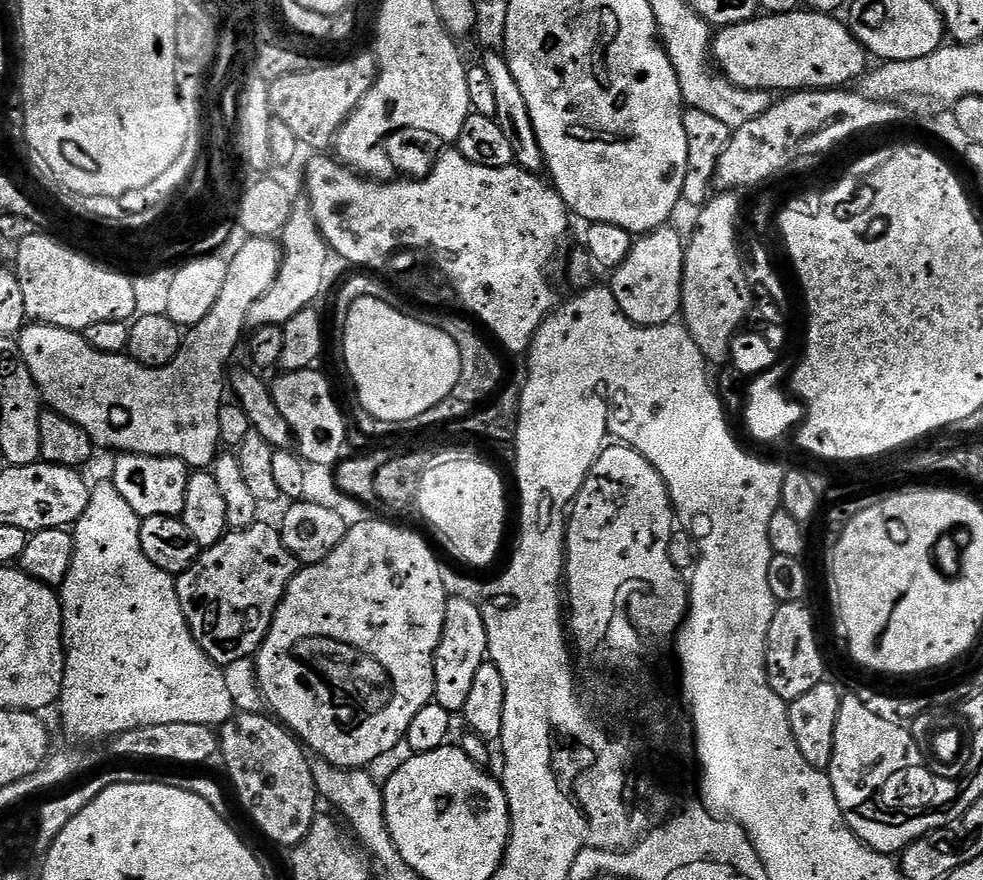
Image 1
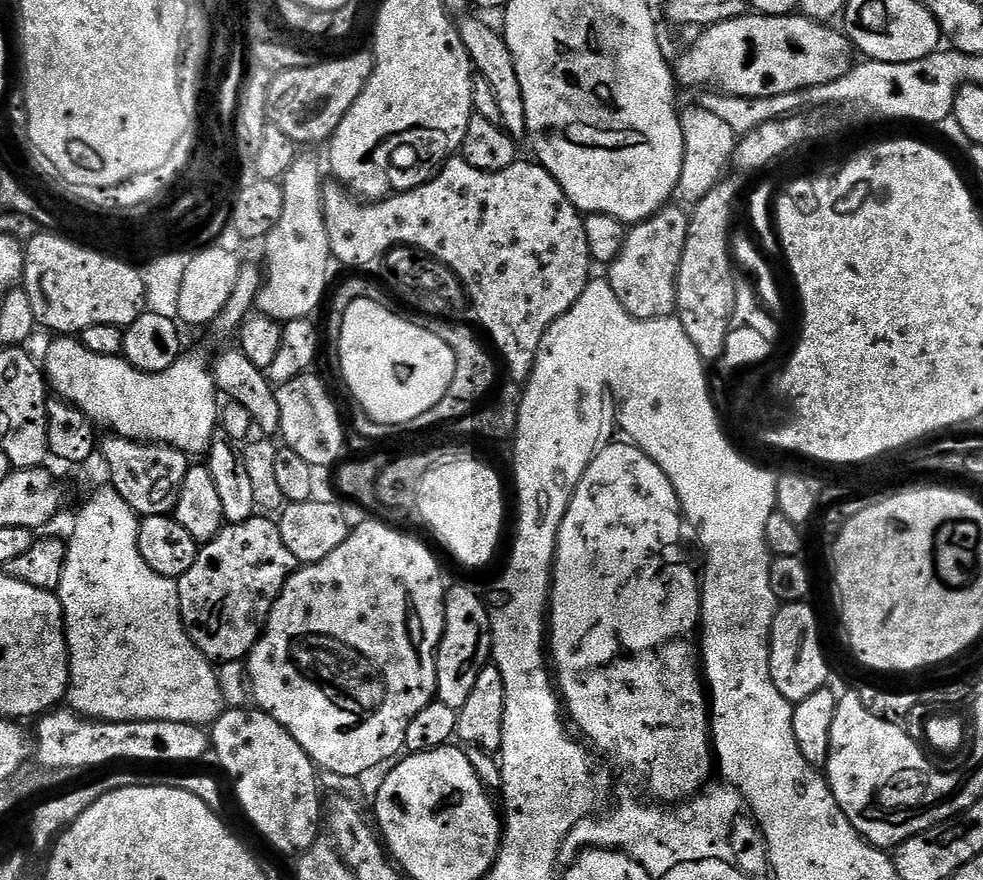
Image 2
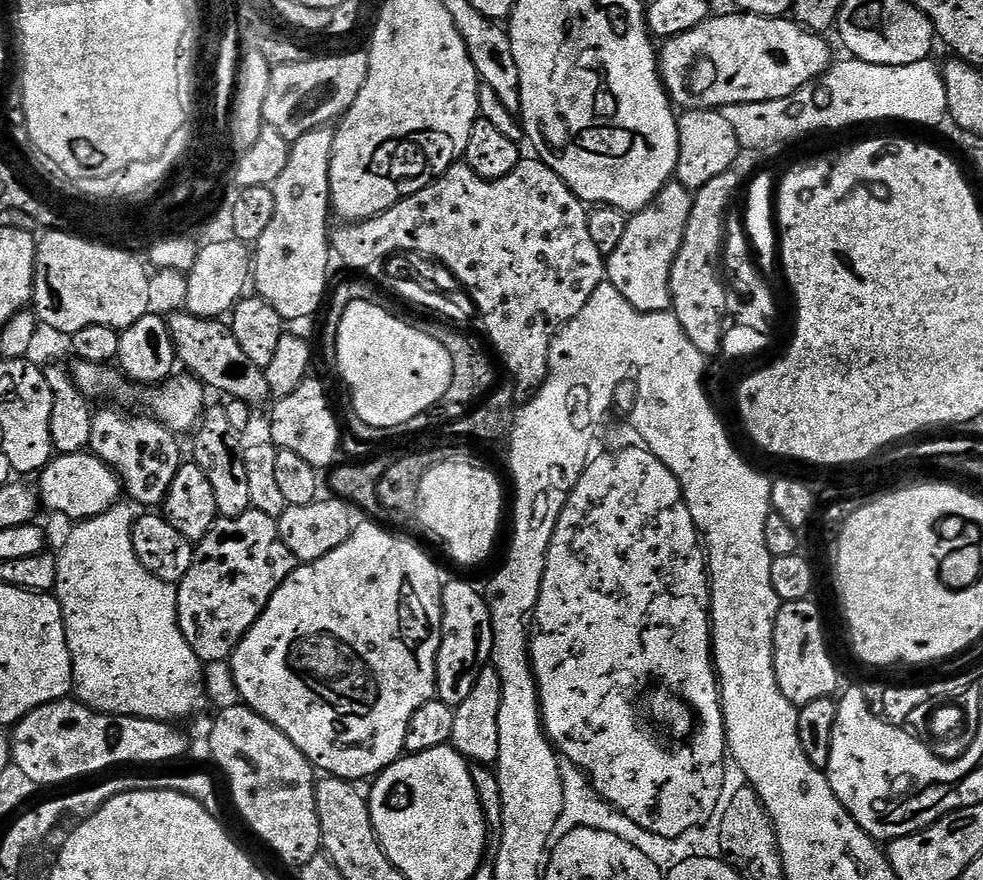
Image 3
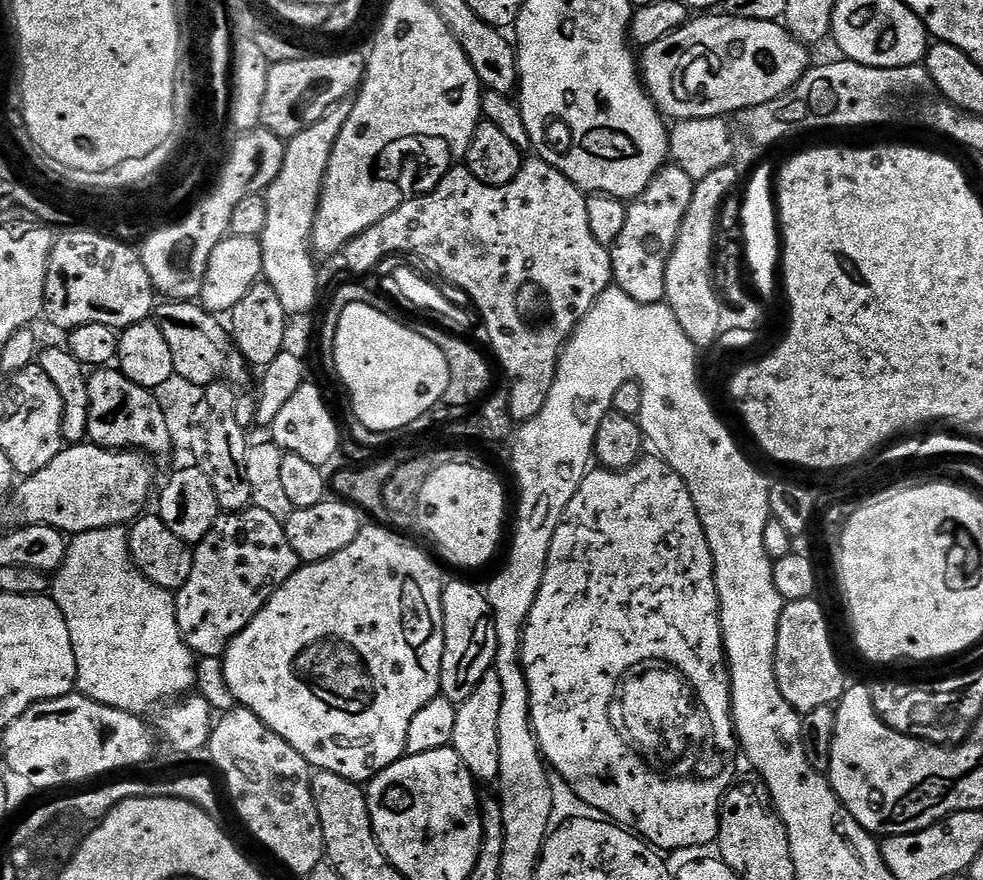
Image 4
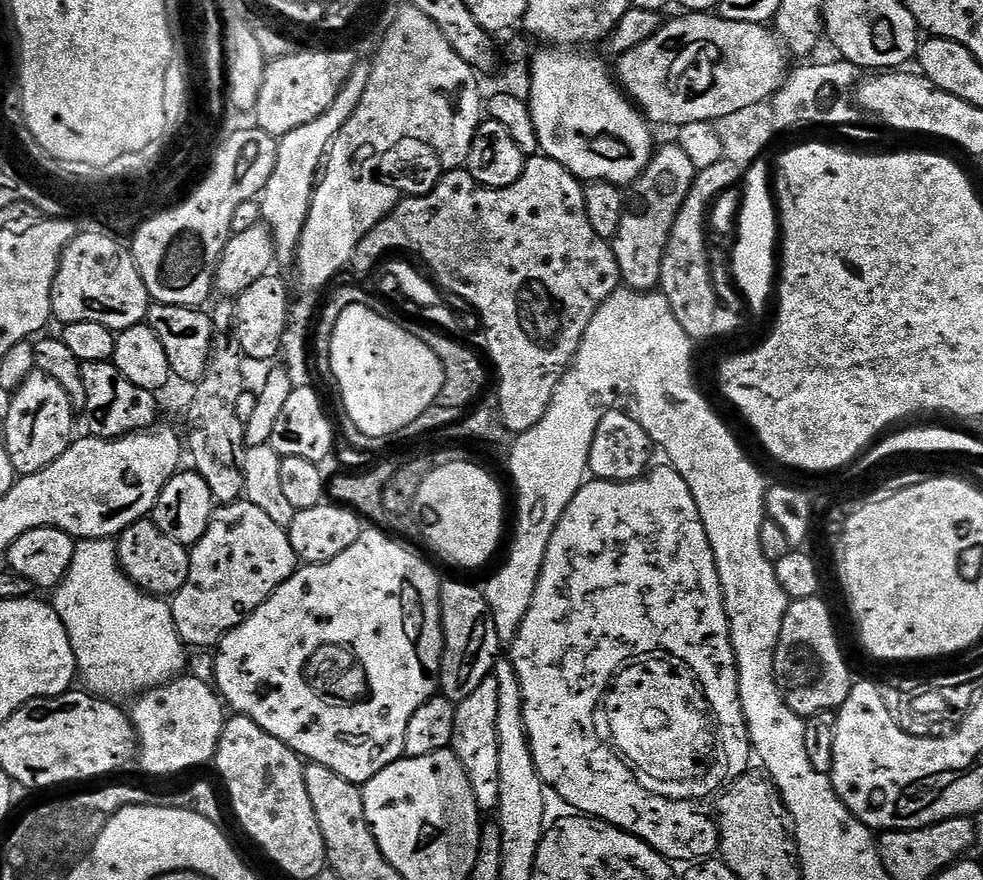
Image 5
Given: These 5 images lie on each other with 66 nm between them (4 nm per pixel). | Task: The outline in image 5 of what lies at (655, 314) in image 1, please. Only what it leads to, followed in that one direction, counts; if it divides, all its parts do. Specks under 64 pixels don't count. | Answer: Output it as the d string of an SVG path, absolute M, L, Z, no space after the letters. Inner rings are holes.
M676 142L665 148L655 149L651 162L626 192L622 226L610 241L612 253L618 262L620 279L633 292L651 292L659 289L662 274L662 258L670 242L670 230L682 210L682 202L690 194L690 186L696 180L697 169L686 152Z

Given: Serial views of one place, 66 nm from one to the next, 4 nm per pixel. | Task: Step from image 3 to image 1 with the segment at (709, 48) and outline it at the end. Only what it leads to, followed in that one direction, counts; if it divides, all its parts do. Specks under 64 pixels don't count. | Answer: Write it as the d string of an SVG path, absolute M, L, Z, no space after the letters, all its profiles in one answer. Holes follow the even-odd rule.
M797 10L781 16L761 15L755 20L747 20L729 28L721 28L712 41L712 56L732 83L739 88L765 91L773 94L787 94L797 90L823 90L826 88L843 89L851 80L865 75L869 67L869 53L856 41L855 34L849 30L843 19L826 12Z

